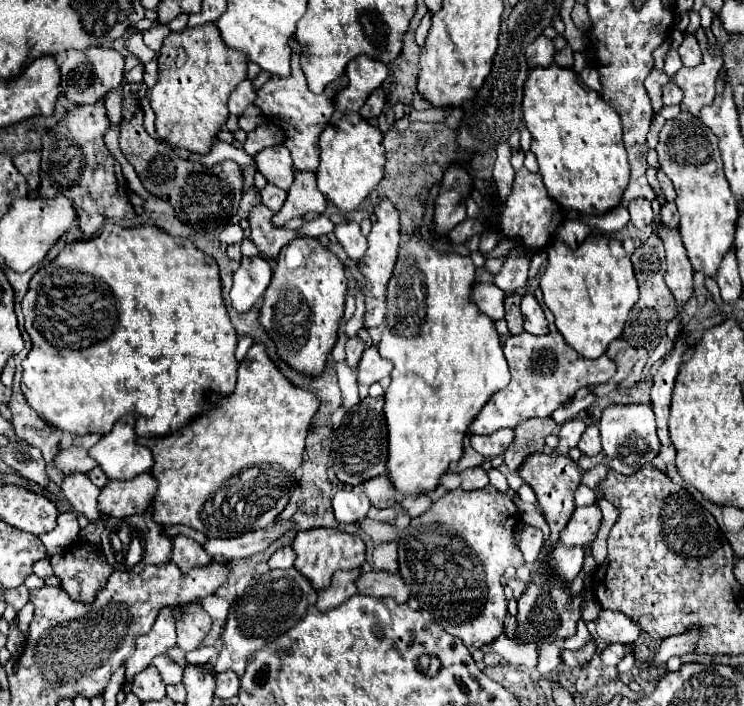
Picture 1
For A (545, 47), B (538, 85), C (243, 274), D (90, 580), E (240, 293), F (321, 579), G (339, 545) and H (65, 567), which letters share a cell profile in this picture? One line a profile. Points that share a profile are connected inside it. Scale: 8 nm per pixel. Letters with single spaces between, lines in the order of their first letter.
A
B
C E
D H
F G

